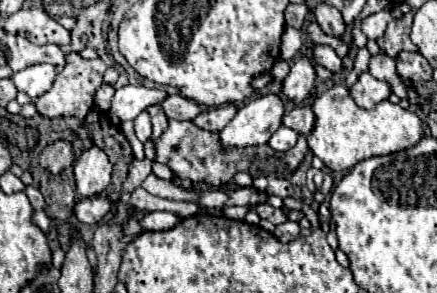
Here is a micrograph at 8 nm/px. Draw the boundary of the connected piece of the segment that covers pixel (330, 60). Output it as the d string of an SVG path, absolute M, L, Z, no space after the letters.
M314 46L314 60L316 64L328 68L332 74L338 74L344 70L342 58L330 46Z

